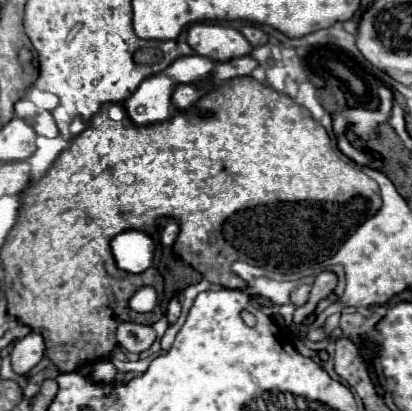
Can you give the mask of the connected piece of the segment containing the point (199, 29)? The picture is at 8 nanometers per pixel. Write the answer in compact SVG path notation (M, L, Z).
M195 23L187 31L189 47L211 61L229 61L235 57L249 55L253 45L233 27L215 25L215 23Z

